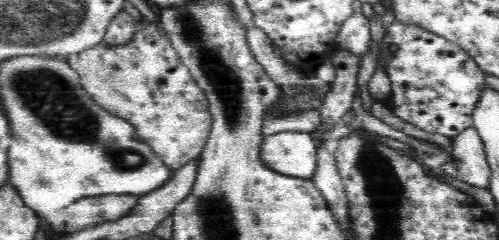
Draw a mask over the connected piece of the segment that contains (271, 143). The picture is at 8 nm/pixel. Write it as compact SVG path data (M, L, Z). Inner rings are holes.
M286 130L265 136L257 158L265 168L288 177L312 178L317 169L317 148L310 132Z

